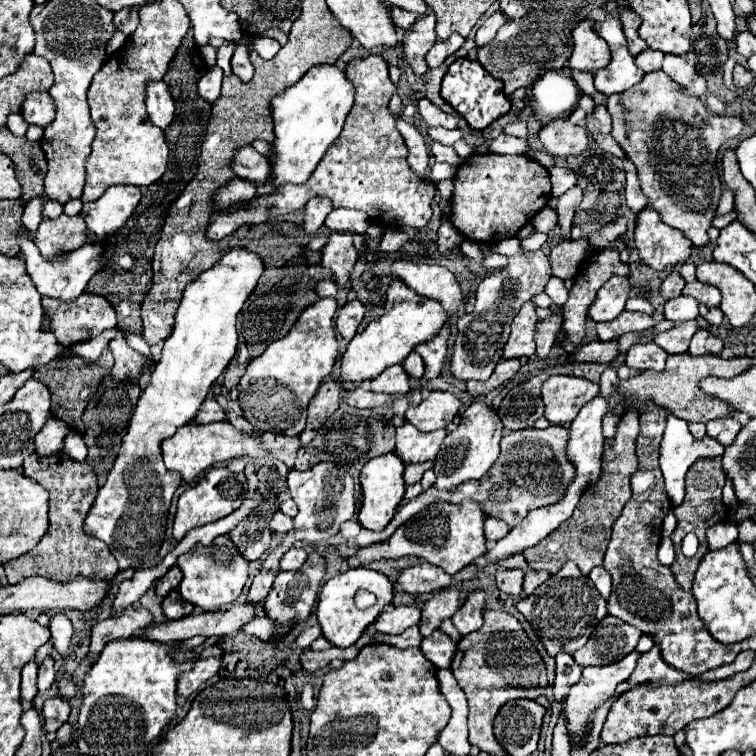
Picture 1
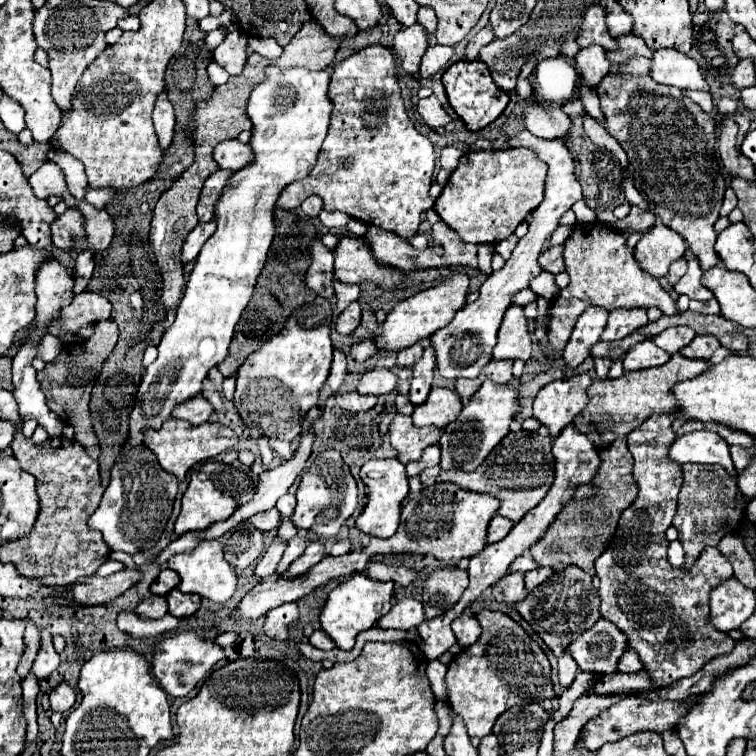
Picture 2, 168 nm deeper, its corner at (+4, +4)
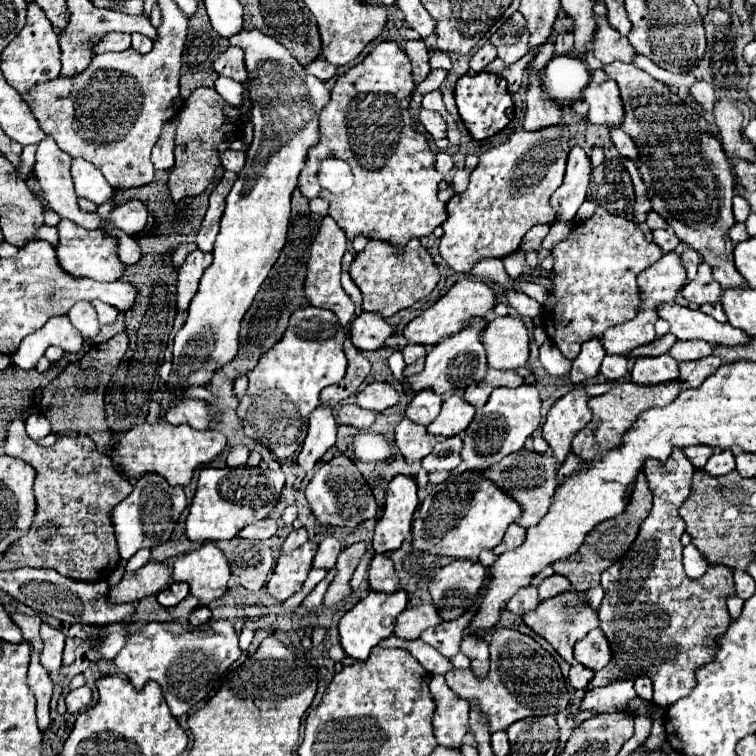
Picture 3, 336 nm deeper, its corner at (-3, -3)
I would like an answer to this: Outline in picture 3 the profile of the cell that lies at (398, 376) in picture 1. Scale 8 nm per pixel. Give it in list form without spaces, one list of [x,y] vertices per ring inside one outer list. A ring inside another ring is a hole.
[[[385,381],[369,383],[357,395],[357,405],[363,409],[373,409],[373,411],[383,411],[387,407],[393,407],[397,401],[399,401],[399,395],[397,395],[395,387]]]

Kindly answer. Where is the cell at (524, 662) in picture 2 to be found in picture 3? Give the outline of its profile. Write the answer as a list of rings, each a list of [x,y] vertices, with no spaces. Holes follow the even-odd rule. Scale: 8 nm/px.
[[[493,629],[491,667],[487,677],[477,677],[471,669],[451,669],[445,673],[445,681],[451,691],[455,691],[455,695],[467,699],[469,703],[477,703],[483,717],[487,719],[489,733],[503,731],[511,723],[525,717],[555,715],[569,705],[565,679],[553,655],[517,629]]]

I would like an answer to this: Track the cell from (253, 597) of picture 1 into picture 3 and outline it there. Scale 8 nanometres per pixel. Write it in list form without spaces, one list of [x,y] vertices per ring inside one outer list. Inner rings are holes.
[[[305,529],[293,531],[293,533],[283,541],[283,545],[281,545],[281,553],[283,553],[283,555],[287,555],[287,553],[295,551],[297,547],[301,547],[305,541],[307,541],[307,531],[305,531]]]

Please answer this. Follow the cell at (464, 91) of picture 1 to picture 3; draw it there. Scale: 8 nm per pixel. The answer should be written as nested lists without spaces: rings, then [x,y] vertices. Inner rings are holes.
[[[487,71],[463,75],[455,85],[455,101],[459,107],[459,115],[473,139],[487,139],[495,135],[513,119],[513,99],[507,91],[507,81]]]

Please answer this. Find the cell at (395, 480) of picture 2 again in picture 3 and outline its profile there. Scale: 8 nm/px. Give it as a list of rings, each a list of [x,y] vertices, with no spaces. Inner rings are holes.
[[[395,475],[385,489],[385,507],[375,525],[373,549],[385,553],[399,549],[411,531],[413,511],[417,509],[417,483],[407,475]]]

